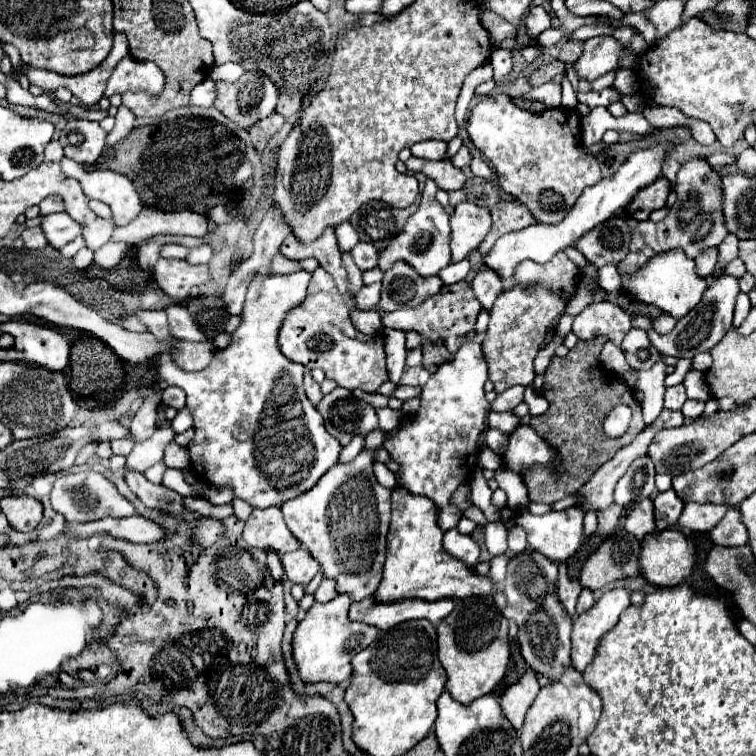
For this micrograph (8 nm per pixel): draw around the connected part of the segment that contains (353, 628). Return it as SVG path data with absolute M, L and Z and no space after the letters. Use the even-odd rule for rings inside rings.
M338 595L328 603L314 603L298 623L292 639L292 657L304 683L346 683L352 675L350 659L376 639L376 627L348 621L348 605L352 605L348 595Z

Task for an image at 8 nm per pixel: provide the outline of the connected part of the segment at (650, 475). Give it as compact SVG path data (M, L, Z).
M646 455L638 457L624 473L624 477L618 481L614 491L614 501L626 507L638 499L648 499L656 491L654 475L656 473L654 473L652 461Z

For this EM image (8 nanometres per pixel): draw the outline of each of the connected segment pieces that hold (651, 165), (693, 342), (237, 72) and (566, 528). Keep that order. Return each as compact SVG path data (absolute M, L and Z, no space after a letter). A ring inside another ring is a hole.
M656 145L656 147L644 149L644 151L632 153L626 159L626 163L614 175L602 179L598 185L592 185L592 187L584 189L584 193L580 195L580 199L576 201L576 205L572 207L572 211L560 223L554 223L554 225L534 223L534 225L530 225L526 229L502 235L494 243L494 247L490 249L490 253L484 257L484 265L490 267L492 271L496 271L504 281L510 281L512 275L514 275L516 265L520 265L522 261L530 259L534 263L546 263L554 253L564 251L566 247L574 245L584 233L588 233L596 225L608 221L614 213L622 211L630 203L630 199L636 195L638 189L652 185L660 177L662 163L664 163L668 151L670 151L668 145Z
M730 275L716 277L712 287L706 289L704 301L700 301L700 305L692 313L688 313L688 317L680 319L676 323L676 327L672 329L672 333L656 335L654 331L648 331L648 337L650 337L652 345L660 353L672 355L676 359L692 359L698 353L710 351L716 343L722 341L726 331L732 327L732 313L734 313L734 303L736 303L738 293L740 293L740 289L738 289L738 279L736 277L730 277Z
M224 63L224 65L216 65L212 69L210 79L232 83L232 81L238 81L242 77L242 73L244 73L244 69L238 63Z
M578 507L550 511L546 515L524 511L518 515L518 525L526 529L528 543L534 551L552 563L564 563L574 557L582 545L582 519L584 511Z

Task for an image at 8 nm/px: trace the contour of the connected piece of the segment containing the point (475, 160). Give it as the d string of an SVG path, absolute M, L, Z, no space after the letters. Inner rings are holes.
M472 157L472 161L470 161L470 169L472 169L472 173L476 175L476 177L484 177L484 179L492 179L492 169L490 169L490 165L482 159L482 157Z

